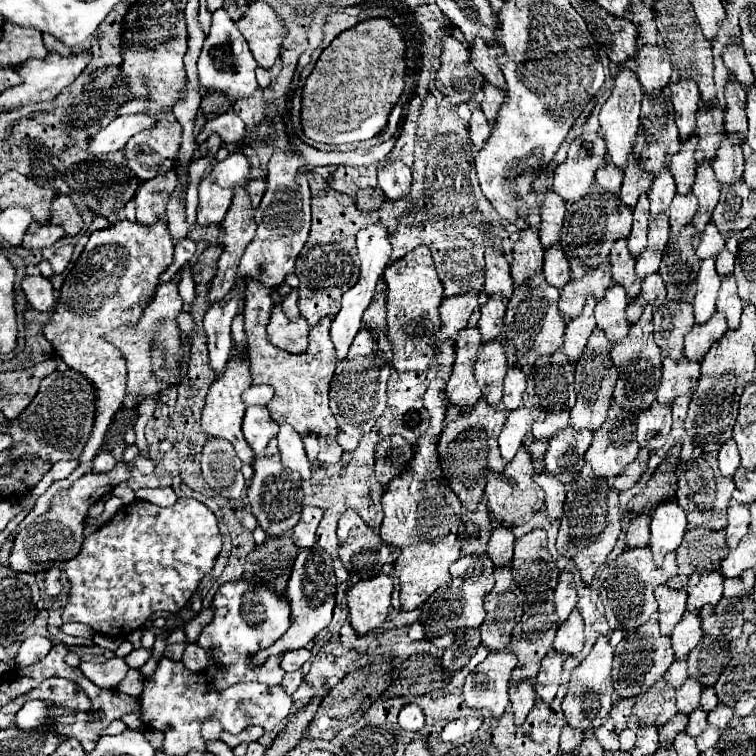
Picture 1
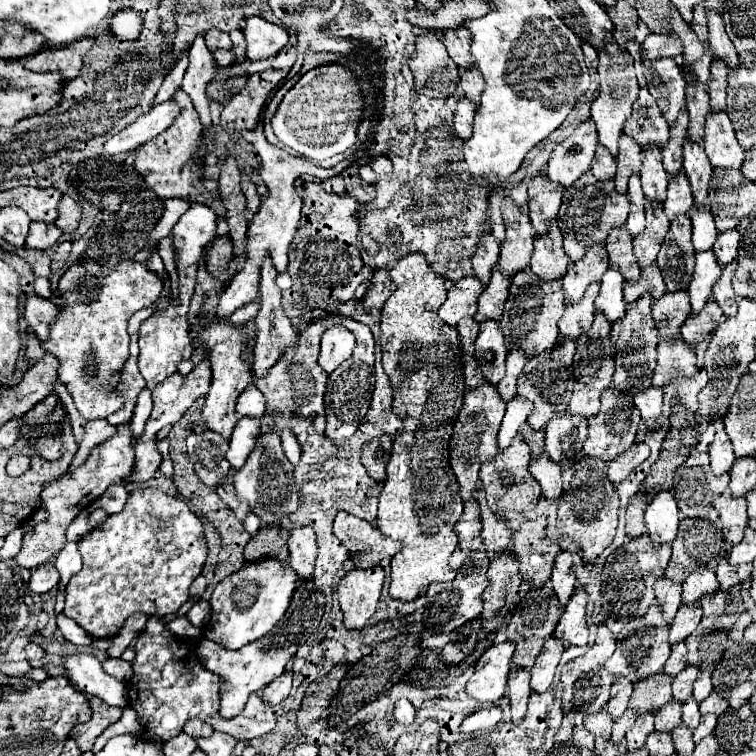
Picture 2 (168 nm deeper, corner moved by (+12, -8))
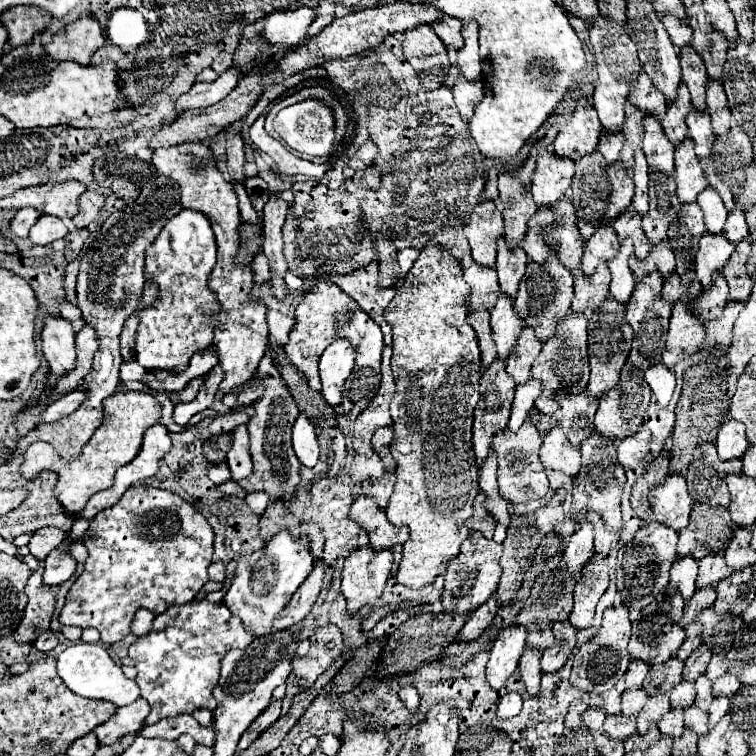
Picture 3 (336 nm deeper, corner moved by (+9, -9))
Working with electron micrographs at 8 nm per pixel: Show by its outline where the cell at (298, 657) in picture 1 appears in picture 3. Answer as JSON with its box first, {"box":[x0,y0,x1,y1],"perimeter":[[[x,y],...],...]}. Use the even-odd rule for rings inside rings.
{"box":[237,700,281,752],"perimeter":[[[273,700],[273,702],[267,706],[267,710],[263,710],[263,714],[259,714],[259,718],[243,732],[243,738],[241,738],[239,744],[237,744],[237,752],[245,750],[265,728],[269,728],[269,726],[279,718],[279,714],[281,714],[281,700]]]}

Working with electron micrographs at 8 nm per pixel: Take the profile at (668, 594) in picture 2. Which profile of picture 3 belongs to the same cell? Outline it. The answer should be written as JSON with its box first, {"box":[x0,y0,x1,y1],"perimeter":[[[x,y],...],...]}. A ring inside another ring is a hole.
{"box":[669,556,697,602],"perimeter":[[[691,556],[679,558],[679,560],[673,562],[669,580],[677,580],[675,582],[675,588],[681,592],[681,596],[683,596],[685,602],[695,592],[695,578],[697,578],[697,562]]]}

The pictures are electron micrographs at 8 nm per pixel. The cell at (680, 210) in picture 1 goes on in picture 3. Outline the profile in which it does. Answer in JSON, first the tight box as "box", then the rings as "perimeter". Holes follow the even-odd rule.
{"box":[675,136,707,204],"perimeter":[[[689,136],[675,150],[675,182],[681,204],[695,202],[697,194],[707,188],[705,174],[701,170],[699,158],[693,152],[693,142]]]}

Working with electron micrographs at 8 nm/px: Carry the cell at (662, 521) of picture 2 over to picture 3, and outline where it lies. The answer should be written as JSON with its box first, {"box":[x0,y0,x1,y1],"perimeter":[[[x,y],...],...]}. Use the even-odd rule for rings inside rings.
{"box":[649,474,693,532],"perimeter":[[[681,474],[667,476],[663,484],[651,490],[649,504],[661,524],[681,532],[687,526],[687,518],[693,506],[693,500],[687,492],[685,478]]]}

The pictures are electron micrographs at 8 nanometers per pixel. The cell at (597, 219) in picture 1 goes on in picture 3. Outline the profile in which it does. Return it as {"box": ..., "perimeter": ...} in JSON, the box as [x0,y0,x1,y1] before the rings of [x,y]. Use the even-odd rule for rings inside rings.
{"box":[571,154,633,242],"perimeter":[[[599,154],[587,156],[577,164],[573,182],[571,182],[571,202],[575,206],[575,216],[577,216],[577,228],[581,238],[587,242],[597,228],[607,226],[619,216],[623,210],[631,206],[633,198],[633,182],[627,170],[623,170],[623,164],[619,166],[603,166],[603,158]]]}

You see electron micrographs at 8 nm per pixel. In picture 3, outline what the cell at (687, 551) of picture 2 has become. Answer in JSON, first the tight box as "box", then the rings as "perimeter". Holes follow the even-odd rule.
{"box":[679,502,733,560],"perimeter":[[[693,502],[689,526],[679,532],[679,556],[701,560],[707,554],[723,556],[733,538],[733,522],[727,506],[709,506]]]}

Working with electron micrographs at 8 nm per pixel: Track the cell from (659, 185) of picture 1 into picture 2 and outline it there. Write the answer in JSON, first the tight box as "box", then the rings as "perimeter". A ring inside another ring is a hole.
{"box":[642,145,668,199],"perimeter":[[[648,145],[644,149],[644,159],[642,159],[642,189],[646,199],[664,199],[666,197],[666,187],[668,187],[668,173],[662,167],[662,153],[660,147]]]}

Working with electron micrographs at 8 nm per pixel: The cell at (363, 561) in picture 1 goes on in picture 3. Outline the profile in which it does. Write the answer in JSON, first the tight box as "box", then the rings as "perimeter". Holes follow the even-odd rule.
{"box":[349,496,409,552],"perimeter":[[[359,496],[351,506],[349,518],[359,528],[363,528],[367,532],[369,546],[375,552],[391,550],[391,548],[395,548],[399,544],[405,544],[409,540],[409,530],[391,526],[385,512],[379,506],[375,506],[375,502],[371,502],[371,498]]]}

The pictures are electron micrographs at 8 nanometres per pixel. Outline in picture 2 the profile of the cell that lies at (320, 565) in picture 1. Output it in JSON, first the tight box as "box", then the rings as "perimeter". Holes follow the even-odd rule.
{"box":[198,581,324,719],"perimeter":[[[298,581],[296,593],[288,607],[288,613],[280,619],[272,633],[244,645],[242,649],[228,651],[222,645],[202,639],[198,645],[198,655],[204,661],[204,667],[216,675],[220,675],[220,717],[232,719],[244,711],[250,693],[264,689],[272,679],[284,673],[286,663],[296,655],[298,645],[302,645],[316,629],[324,613],[324,593],[314,585],[314,581]]]}

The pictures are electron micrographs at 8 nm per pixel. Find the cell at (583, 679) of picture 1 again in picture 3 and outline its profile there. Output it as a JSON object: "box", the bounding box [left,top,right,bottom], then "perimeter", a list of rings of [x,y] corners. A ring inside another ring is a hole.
{"box":[571,606,631,694],"perimeter":[[[617,606],[609,608],[603,614],[603,624],[601,630],[597,632],[595,638],[585,642],[579,652],[573,658],[573,668],[571,668],[571,684],[577,690],[589,692],[589,694],[605,694],[609,692],[625,674],[631,656],[627,654],[627,642],[629,642],[629,632],[631,632],[631,622],[629,622],[629,610],[627,606]]]}

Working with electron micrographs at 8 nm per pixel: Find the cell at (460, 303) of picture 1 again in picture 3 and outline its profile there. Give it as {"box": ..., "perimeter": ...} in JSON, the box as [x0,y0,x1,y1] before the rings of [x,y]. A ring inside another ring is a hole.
{"box":[463,264,501,312],"perimeter":[[[471,264],[469,268],[463,270],[463,280],[471,288],[469,300],[465,304],[469,312],[481,310],[481,308],[491,310],[491,306],[495,306],[497,298],[501,296],[501,290],[497,286],[495,268],[483,268],[483,266]]]}

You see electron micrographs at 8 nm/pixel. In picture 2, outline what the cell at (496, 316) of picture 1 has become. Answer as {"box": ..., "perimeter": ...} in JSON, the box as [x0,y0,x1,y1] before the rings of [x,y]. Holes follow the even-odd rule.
{"box":[478,267,510,319],"perimeter":[[[494,267],[490,283],[486,285],[486,289],[478,299],[478,313],[484,313],[486,319],[498,319],[504,309],[504,301],[508,299],[508,289],[510,277],[504,277],[500,269]]]}

